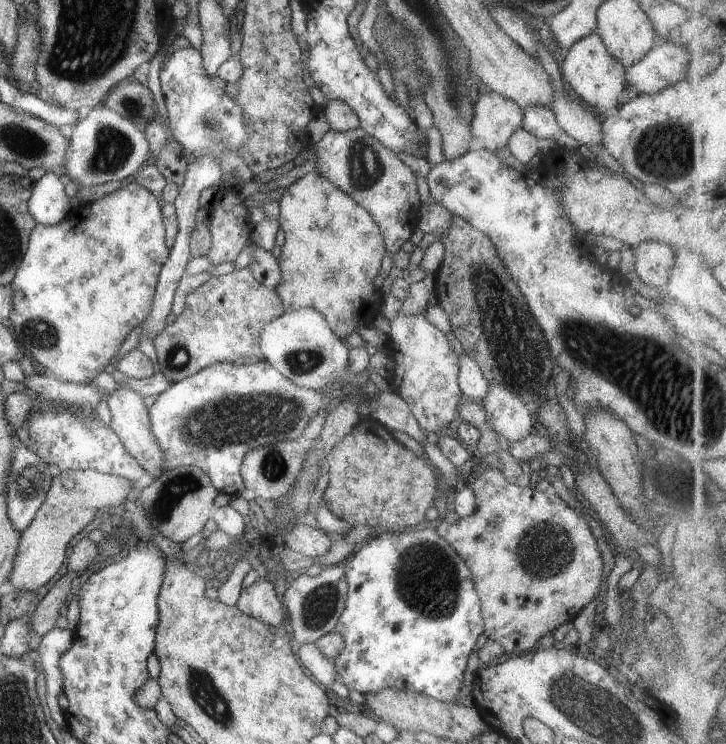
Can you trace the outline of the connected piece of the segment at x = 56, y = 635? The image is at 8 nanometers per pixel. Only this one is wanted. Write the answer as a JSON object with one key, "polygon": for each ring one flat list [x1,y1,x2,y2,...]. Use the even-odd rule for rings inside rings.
{"polygon":[[54,626,42,636,36,651,39,654,39,664,44,672,45,700,49,710,51,710,51,718,57,716,57,712,59,712,57,696,62,692,63,675,58,660,60,655,69,648,73,635,69,629,60,629]]}

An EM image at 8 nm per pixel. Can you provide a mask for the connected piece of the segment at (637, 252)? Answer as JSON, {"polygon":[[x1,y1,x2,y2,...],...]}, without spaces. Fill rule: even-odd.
{"polygon":[[663,241,637,243,633,248,636,275,655,291,662,289,674,265,674,250,671,245]]}

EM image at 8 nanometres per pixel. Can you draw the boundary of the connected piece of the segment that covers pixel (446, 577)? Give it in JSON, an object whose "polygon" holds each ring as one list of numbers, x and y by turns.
{"polygon":[[433,527,414,531,377,531,344,562,347,585,346,603,334,630,342,637,344,647,334,657,340,680,352,693,374,693,382,688,421,693,445,703,475,707,471,684,476,675,463,676,467,655,477,637,484,632,480,600,473,586,471,571,437,534]]}

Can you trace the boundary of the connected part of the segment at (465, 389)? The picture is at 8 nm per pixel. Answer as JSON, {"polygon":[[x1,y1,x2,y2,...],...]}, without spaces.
{"polygon":[[467,351,457,356,459,365,457,380,462,394,470,398,471,401,481,403,483,395,488,391,488,382]]}

